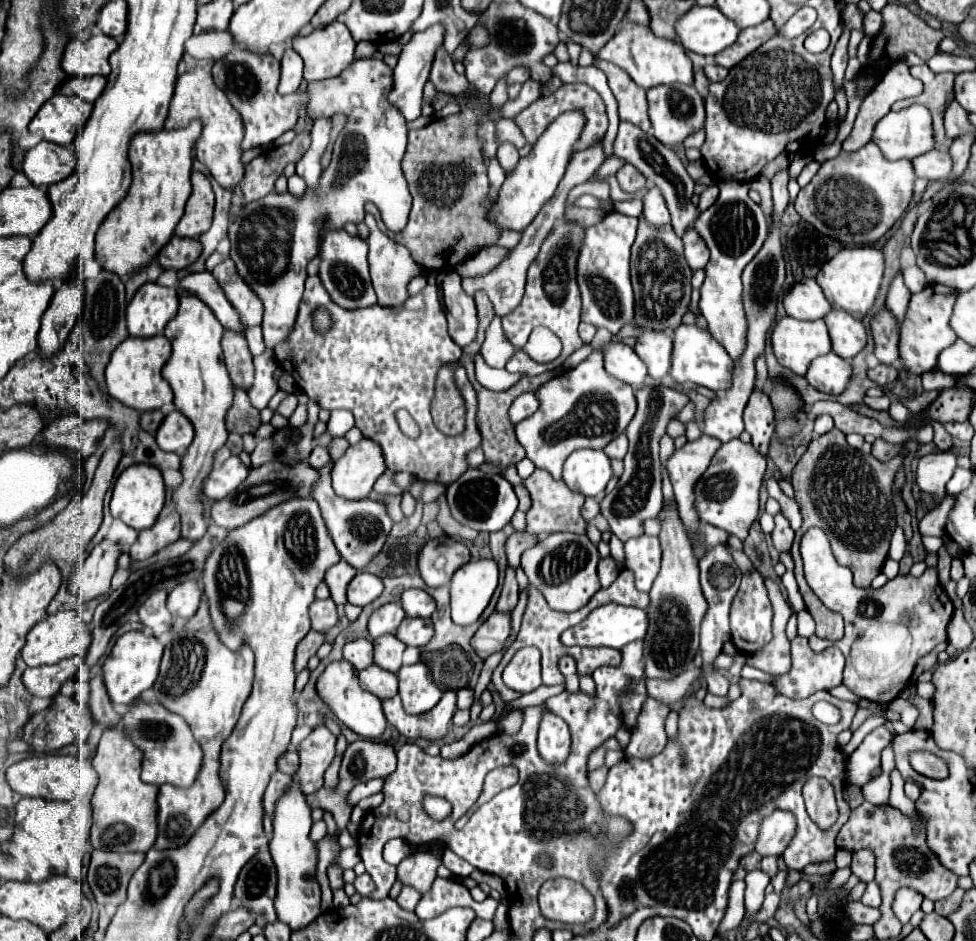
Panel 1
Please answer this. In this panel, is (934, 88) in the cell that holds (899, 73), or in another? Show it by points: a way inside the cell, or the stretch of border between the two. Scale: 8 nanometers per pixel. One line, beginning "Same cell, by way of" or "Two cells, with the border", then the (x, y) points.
Two cells, with the border (892, 110), (892, 106), (897, 101), (918, 97), (923, 92), (923, 82), (920, 82), (920, 79), (910, 74), (910, 67)

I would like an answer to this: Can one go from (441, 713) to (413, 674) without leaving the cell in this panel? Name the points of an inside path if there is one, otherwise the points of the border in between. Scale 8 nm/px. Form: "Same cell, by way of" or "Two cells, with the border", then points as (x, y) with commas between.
Two cells, with the border (398, 694), (407, 713), (422, 715), (439, 703), (444, 690)

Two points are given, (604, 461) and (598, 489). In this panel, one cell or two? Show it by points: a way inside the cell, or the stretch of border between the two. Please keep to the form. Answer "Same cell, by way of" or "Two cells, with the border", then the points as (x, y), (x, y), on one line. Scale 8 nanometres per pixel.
Same cell, by way of (598, 475)

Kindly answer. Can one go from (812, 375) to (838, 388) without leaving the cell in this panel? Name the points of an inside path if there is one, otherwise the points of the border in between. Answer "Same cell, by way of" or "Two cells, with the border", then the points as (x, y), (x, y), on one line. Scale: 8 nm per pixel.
Same cell, by way of (836, 385)

